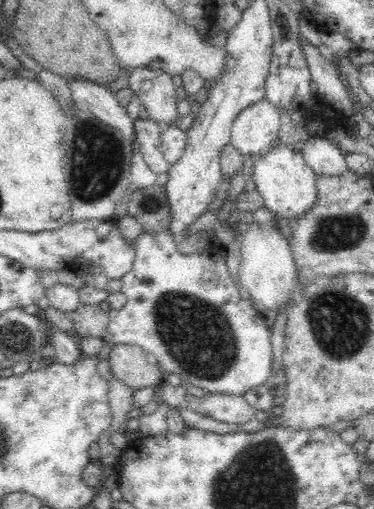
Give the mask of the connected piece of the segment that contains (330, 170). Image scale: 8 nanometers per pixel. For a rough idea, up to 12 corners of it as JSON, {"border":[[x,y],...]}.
{"border":[[310,138],[302,148],[317,176],[347,168],[345,152],[327,138]]}

